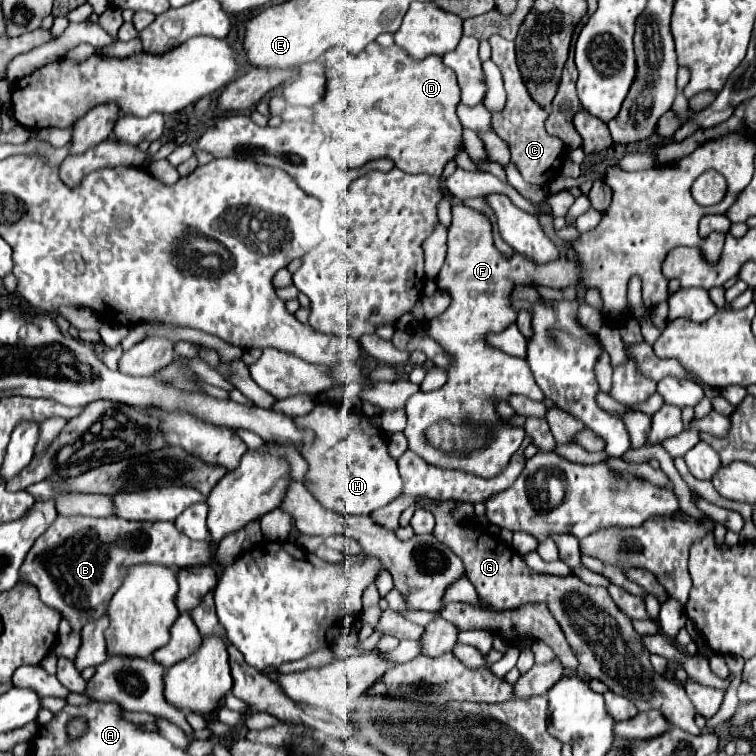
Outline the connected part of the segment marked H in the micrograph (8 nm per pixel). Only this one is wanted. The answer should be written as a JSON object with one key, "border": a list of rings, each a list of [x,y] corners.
{"border":[[[318,402],[312,412],[296,416],[294,422],[300,430],[314,432],[314,440],[298,452],[308,462],[304,486],[324,508],[344,516],[368,516],[400,496],[402,480],[396,472],[396,460],[386,450],[384,432],[372,426],[364,414],[350,412],[350,420],[342,420],[336,404]]]}

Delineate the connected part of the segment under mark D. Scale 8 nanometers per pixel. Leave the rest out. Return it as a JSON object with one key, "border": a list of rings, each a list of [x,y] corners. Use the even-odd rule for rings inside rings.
{"border":[[[372,42],[368,44],[368,48],[356,56],[350,56],[344,48],[332,48],[324,54],[324,62],[326,62],[326,96],[314,106],[316,110],[316,122],[326,126],[336,140],[342,142],[344,146],[344,160],[342,160],[342,166],[344,168],[360,168],[372,160],[378,160],[378,158],[390,158],[396,168],[408,172],[408,174],[430,174],[430,176],[442,176],[442,170],[444,170],[444,164],[456,156],[460,144],[462,144],[462,124],[456,116],[456,104],[460,102],[460,88],[456,84],[456,76],[452,76],[452,70],[450,68],[444,68],[444,64],[440,64],[440,56],[426,56],[424,62],[416,64],[416,60],[408,60],[408,54],[404,54],[402,48],[396,48],[396,46],[390,46],[390,48],[382,48],[380,44]]]}

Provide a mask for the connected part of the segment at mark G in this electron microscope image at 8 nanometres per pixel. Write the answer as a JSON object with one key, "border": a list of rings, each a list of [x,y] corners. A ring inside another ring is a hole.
{"border":[[[454,500],[438,502],[426,508],[436,518],[434,536],[464,560],[468,580],[476,586],[476,592],[480,592],[484,600],[492,600],[492,608],[516,610],[524,604],[544,602],[574,650],[582,674],[604,682],[612,692],[634,702],[640,712],[648,712],[650,708],[660,710],[674,726],[692,734],[700,734],[700,728],[694,724],[694,708],[684,686],[654,672],[650,664],[650,652],[642,644],[642,636],[634,630],[632,620],[610,600],[606,588],[590,586],[572,574],[554,576],[534,572],[514,548],[510,548],[502,538],[490,534],[488,528],[480,526],[474,516],[456,520],[452,516],[454,508]]]}

